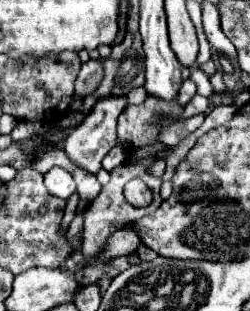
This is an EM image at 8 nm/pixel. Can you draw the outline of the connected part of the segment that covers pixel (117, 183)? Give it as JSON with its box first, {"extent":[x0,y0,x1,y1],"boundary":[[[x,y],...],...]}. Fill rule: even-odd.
{"extent":[82,163,162,257],"boundary":[[[124,163],[122,167],[118,167],[118,169],[114,169],[110,175],[112,175],[112,181],[108,183],[108,185],[104,185],[102,187],[102,191],[100,191],[100,195],[90,203],[90,207],[84,211],[84,241],[82,241],[82,253],[86,255],[86,257],[96,257],[96,253],[102,249],[102,245],[106,243],[106,239],[108,239],[108,235],[110,233],[114,233],[116,231],[116,227],[120,227],[122,223],[130,223],[130,221],[136,221],[136,219],[140,219],[140,217],[144,217],[144,215],[150,215],[150,213],[154,213],[156,209],[158,209],[158,205],[162,203],[162,199],[160,199],[160,185],[162,185],[162,179],[154,179],[154,177],[146,177],[144,175],[144,163],[138,163],[138,169],[140,171],[132,171],[130,167],[128,167],[128,163]],[[138,173],[142,175],[142,181],[146,183],[146,187],[152,191],[152,195],[154,195],[154,199],[152,199],[152,203],[148,205],[148,207],[144,207],[144,209],[138,209],[138,207],[132,207],[126,199],[124,199],[124,195],[122,195],[122,187],[132,179],[132,177],[138,177]]]}

